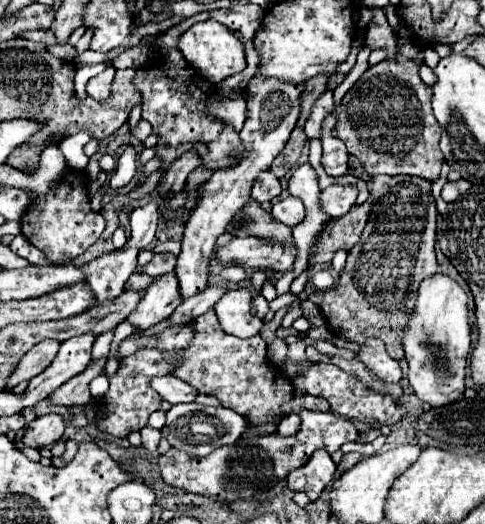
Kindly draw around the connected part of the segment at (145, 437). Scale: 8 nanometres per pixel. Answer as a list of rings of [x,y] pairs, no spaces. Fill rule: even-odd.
[[[146,426],[140,430],[140,434],[143,447],[150,452],[156,451],[162,438],[160,430]]]

